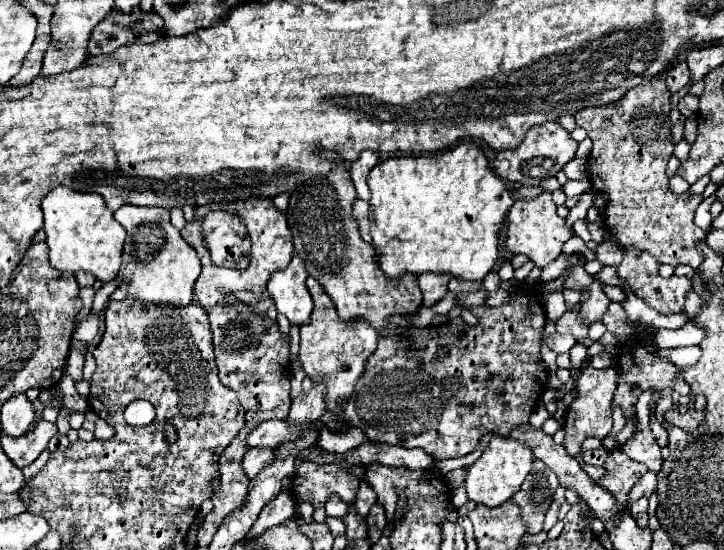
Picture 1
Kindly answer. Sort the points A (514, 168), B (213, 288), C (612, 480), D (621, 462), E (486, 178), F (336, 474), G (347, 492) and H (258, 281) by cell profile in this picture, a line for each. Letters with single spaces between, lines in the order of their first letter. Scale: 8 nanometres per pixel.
A
B H
C D
E
F G

